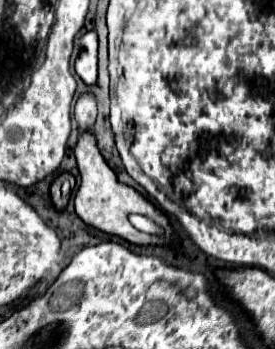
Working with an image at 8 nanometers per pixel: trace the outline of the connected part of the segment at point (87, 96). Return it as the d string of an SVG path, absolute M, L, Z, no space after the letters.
M87 91L75 103L75 119L79 123L79 131L91 129L95 123L95 117L97 117L97 101L95 101L95 95Z

